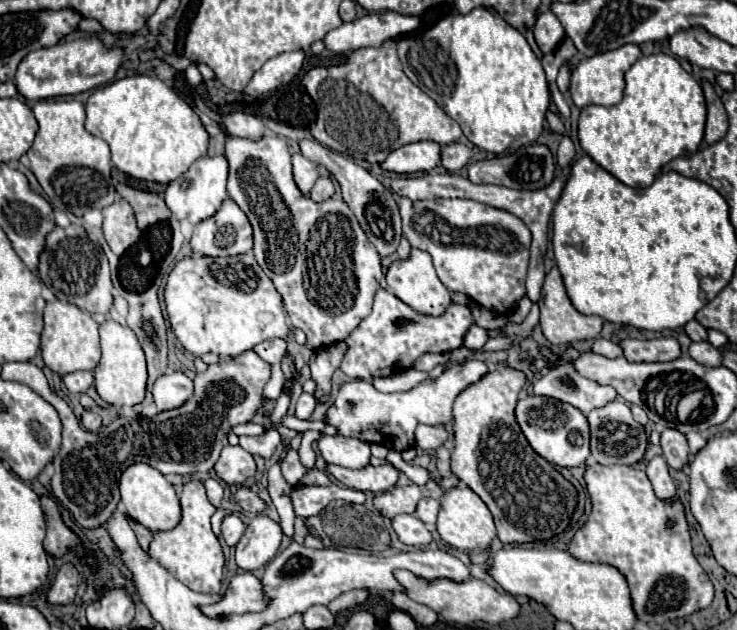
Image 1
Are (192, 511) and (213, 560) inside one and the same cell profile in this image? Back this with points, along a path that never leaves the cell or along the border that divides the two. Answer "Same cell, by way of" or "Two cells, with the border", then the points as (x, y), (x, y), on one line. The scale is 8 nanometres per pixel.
Same cell, by way of (188, 524)

